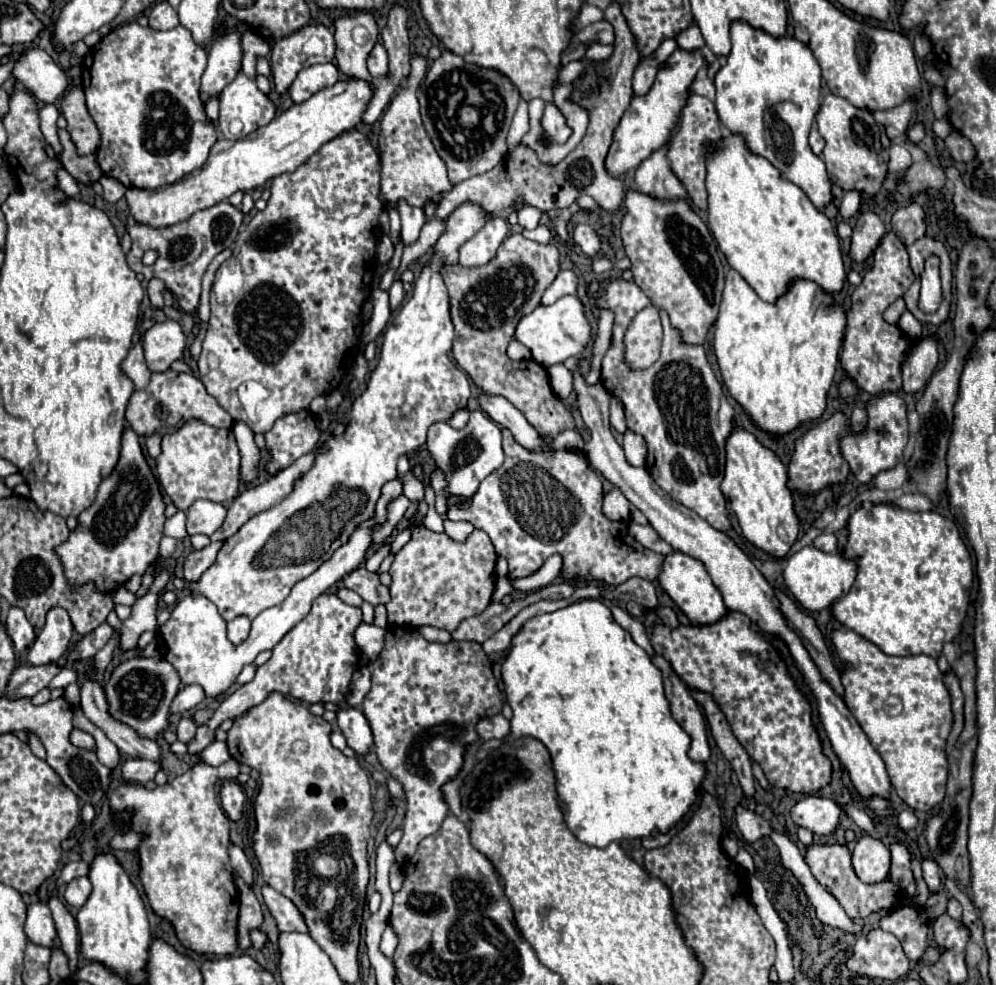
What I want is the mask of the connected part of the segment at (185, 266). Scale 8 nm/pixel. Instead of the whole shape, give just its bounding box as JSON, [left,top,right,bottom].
[127,201,243,313]

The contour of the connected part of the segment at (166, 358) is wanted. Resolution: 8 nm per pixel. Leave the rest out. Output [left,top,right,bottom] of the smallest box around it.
[143,321,187,371]

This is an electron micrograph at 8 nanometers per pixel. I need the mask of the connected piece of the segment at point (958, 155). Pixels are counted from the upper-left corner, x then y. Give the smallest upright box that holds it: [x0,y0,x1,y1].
[945,127,975,161]

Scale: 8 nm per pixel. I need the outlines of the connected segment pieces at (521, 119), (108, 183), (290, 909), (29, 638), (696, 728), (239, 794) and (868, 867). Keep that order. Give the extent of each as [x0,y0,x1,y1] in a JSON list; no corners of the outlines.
[[507,101,529,153],[103,179,125,203],[263,885,309,933],[5,607,35,651],[651,655,709,761],[219,779,245,821],[853,835,889,883]]

